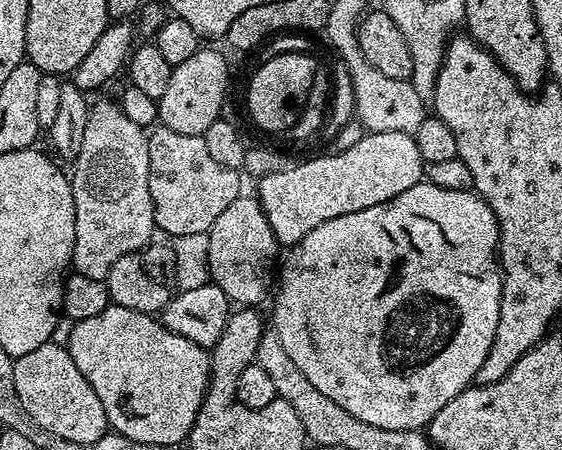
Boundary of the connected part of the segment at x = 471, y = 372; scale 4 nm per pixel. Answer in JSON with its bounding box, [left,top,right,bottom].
[272,179,501,430]

